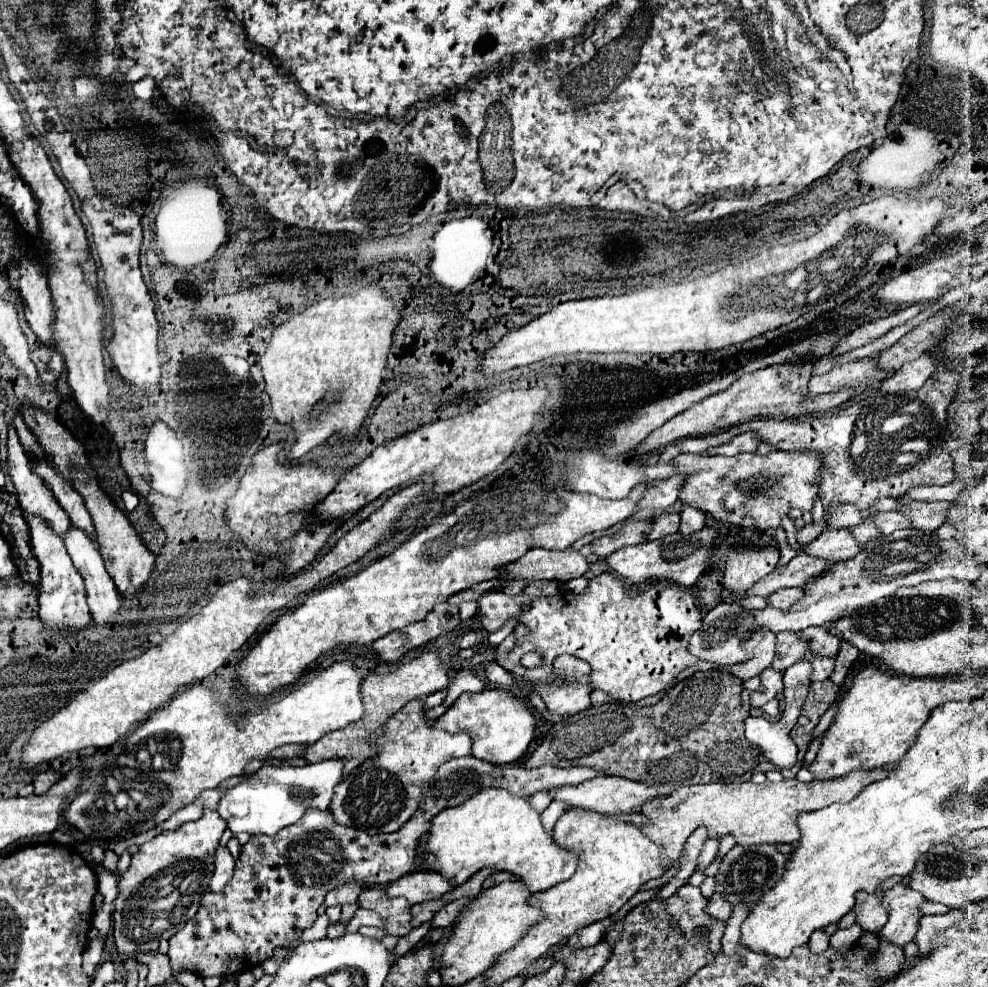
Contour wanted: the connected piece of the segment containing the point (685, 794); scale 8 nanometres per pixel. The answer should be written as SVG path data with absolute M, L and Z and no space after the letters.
M887 768L871 772L853 772L845 778L821 780L821 782L799 782L799 780L781 780L781 782L741 782L741 784L697 784L683 786L669 796L657 796L657 802L649 802L641 816L647 818L647 824L639 826L647 838L653 838L665 850L665 872L679 858L681 848L689 834L705 826L709 830L707 838L721 838L731 834L739 846L753 844L793 844L801 838L797 818L801 812L813 812L827 808L833 802L851 802L867 784L873 780L883 780Z

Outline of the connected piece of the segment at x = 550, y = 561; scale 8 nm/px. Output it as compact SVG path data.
M533 548L529 554L519 558L517 562L511 562L501 570L499 580L561 580L567 582L571 578L583 576L589 570L589 564L581 552L565 550L543 550Z

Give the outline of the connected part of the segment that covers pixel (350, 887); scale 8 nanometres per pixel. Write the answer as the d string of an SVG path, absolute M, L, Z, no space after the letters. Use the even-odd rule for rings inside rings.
M349 882L325 896L327 906L343 906L343 904L357 904L357 896L361 894L361 884L359 882Z

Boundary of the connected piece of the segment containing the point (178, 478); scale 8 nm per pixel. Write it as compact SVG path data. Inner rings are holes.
M161 420L153 422L149 428L149 436L145 440L145 462L153 490L171 498L179 498L183 494L187 482L183 444Z

